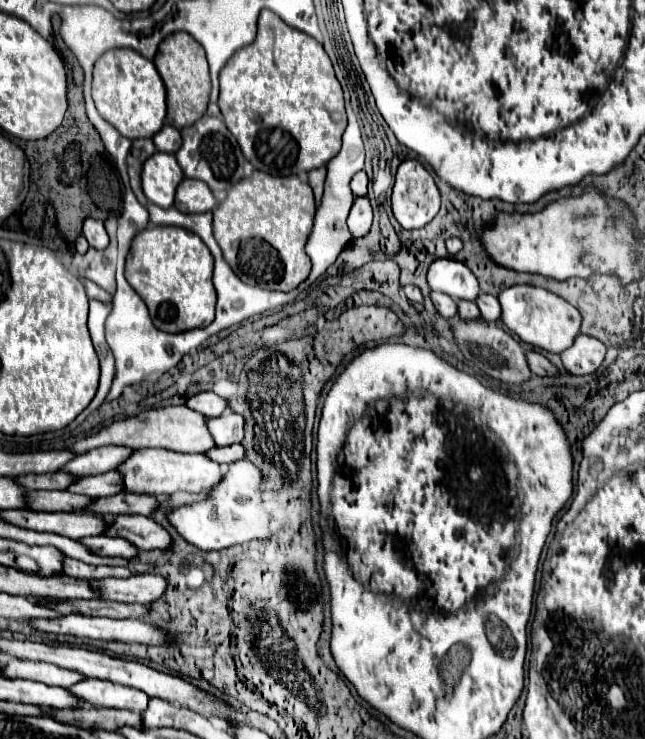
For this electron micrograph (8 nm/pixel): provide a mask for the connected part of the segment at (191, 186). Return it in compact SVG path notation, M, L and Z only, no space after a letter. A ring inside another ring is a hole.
M183 179L183 183L177 189L175 207L181 213L201 213L211 211L215 207L215 195L209 189L209 185L201 183L199 179Z

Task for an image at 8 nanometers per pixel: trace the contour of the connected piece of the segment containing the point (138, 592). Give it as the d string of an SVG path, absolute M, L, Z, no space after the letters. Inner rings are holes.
M131 575L127 579L99 579L93 581L97 589L101 589L103 599L119 601L119 603L143 603L149 605L157 601L167 589L165 577L159 575Z

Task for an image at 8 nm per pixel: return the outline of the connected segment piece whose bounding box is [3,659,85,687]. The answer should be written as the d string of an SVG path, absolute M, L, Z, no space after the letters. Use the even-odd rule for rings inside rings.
M9 659L9 663L5 665L3 677L21 677L21 679L31 679L31 681L41 681L45 685L59 685L59 687L69 687L85 679L85 675L77 671L61 669L49 663L19 661L19 659Z

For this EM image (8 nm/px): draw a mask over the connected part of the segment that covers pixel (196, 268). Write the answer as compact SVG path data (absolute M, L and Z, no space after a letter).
M147 227L135 237L131 251L127 255L125 279L143 297L155 327L167 333L179 333L211 325L211 321L215 319L215 299L217 299L211 277L213 277L213 255L193 231L187 231L183 227L153 227L153 229Z

